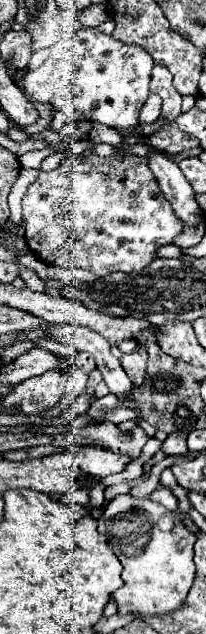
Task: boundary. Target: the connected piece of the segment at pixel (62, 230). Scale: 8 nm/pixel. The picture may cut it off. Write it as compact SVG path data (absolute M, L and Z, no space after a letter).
M92 154L84 160L68 156L58 168L40 172L38 180L30 184L22 198L22 208L22 226L26 230L24 238L36 256L60 268L86 268L98 276L146 268L156 258L156 250L172 244L172 240L182 232L180 220L176 218L170 202L162 196L152 170L148 168L148 158L140 156L102 158Z

